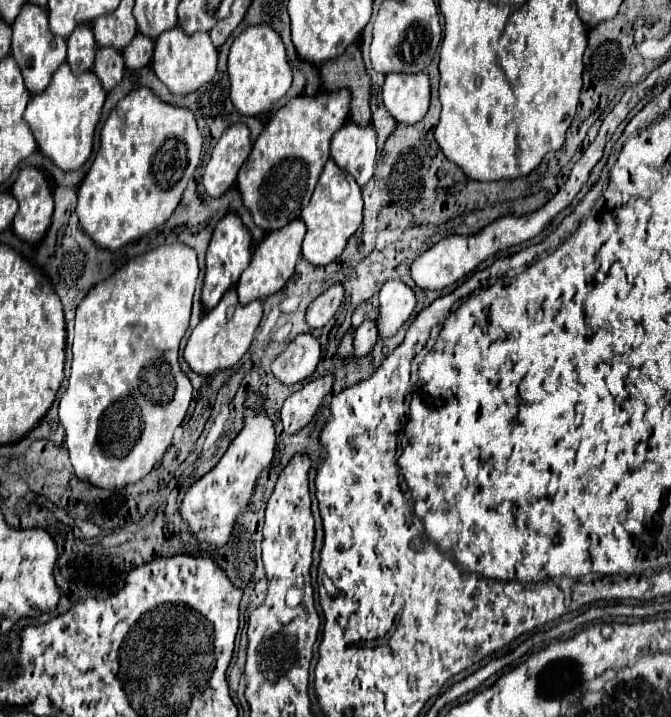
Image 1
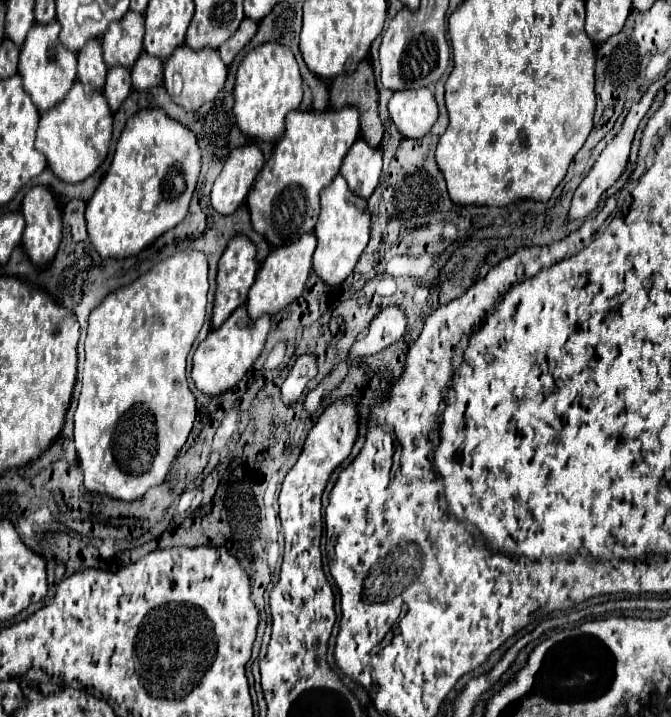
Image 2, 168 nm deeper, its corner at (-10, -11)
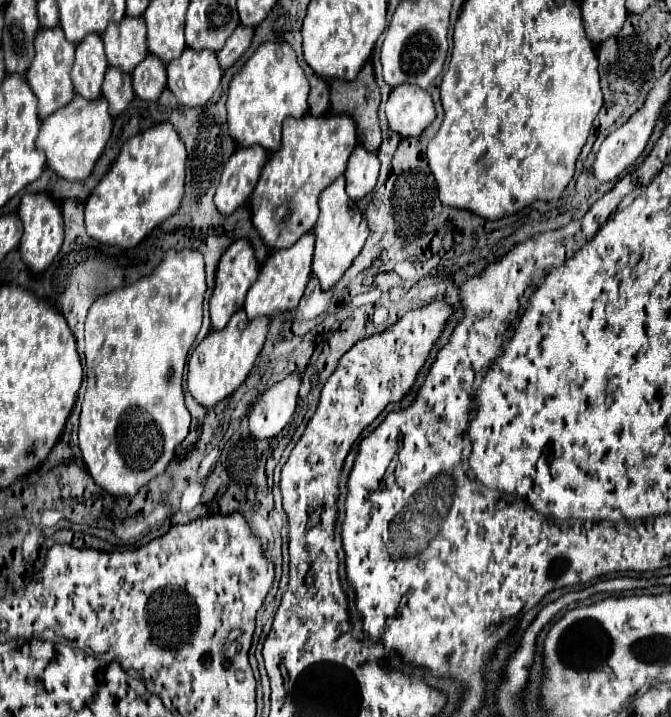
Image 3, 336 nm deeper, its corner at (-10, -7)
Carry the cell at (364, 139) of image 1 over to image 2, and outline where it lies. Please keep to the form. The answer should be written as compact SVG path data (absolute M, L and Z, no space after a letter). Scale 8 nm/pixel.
M358 139L352 145L352 151L348 151L348 155L344 159L344 167L342 167L342 175L348 181L348 189L352 189L354 195L358 195L358 197L368 199L380 181L380 171L382 171L382 151L376 147L368 147L368 143L364 143L364 139Z

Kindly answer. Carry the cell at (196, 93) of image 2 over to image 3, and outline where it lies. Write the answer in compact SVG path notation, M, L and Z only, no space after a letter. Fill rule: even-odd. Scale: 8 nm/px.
M186 47L178 59L168 63L168 89L180 105L204 105L218 89L220 79L222 67L214 51L194 51ZM178 79L184 81L184 89L178 87Z

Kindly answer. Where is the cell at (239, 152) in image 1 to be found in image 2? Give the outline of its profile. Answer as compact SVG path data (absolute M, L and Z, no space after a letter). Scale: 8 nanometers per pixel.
M258 145L236 147L224 161L222 173L212 187L212 207L220 215L230 215L246 199L256 175L264 167L264 155Z

